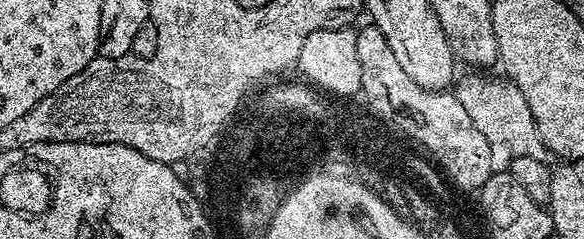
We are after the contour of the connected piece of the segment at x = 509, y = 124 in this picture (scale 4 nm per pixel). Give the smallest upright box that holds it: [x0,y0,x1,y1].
[453,73,547,160]

